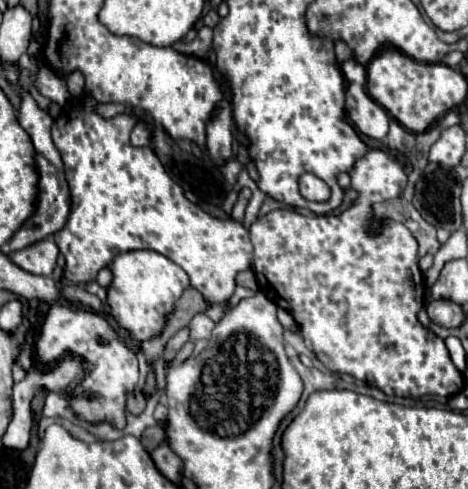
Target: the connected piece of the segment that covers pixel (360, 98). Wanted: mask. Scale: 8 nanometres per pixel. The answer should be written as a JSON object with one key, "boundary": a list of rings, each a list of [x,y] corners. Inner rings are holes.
{"boundary":[[[351,59],[341,65],[341,71],[345,75],[345,110],[349,119],[363,135],[373,139],[383,139],[389,131],[389,115],[365,91],[365,81],[367,81],[365,67]]]}

